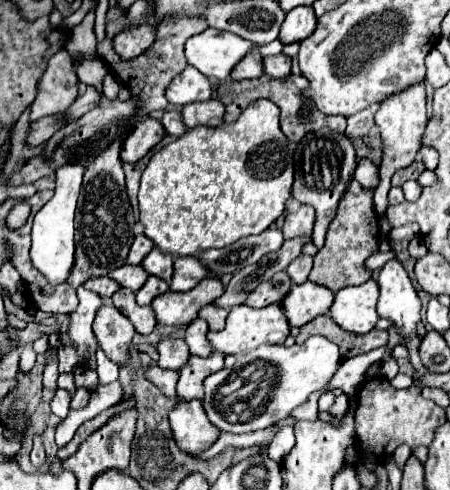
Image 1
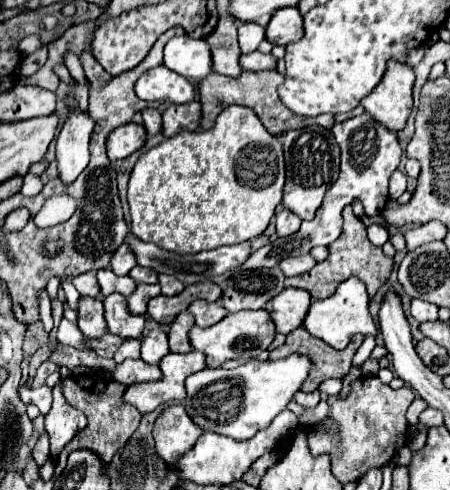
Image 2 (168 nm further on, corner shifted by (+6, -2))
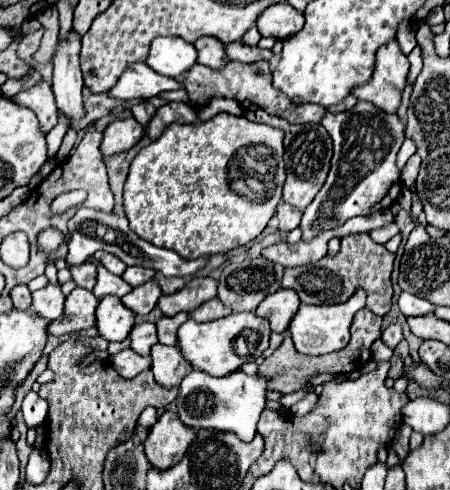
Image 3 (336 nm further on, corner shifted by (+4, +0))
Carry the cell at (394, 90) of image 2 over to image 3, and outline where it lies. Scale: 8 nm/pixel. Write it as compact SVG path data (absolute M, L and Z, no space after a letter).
M397 40L378 48L376 68L372 80L360 88L354 88L358 100L368 100L384 112L396 114L402 102L402 92L408 84L408 58L400 52Z

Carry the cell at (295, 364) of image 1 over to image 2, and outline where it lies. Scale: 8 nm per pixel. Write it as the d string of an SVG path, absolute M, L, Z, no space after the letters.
M292 354L276 362L250 360L234 370L204 368L188 376L184 382L184 408L192 422L202 430L212 430L236 440L250 440L288 406L292 396L300 390L310 368L310 358L300 354Z

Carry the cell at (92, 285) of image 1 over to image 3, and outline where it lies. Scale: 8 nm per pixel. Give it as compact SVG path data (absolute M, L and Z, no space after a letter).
M84 262L80 266L72 266L70 272L72 272L72 280L78 286L82 286L86 290L94 288L94 284L96 284L96 264L94 262Z

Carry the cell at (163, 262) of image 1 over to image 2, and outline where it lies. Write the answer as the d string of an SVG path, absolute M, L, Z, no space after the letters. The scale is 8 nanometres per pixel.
M136 266L136 268L132 268L130 270L130 274L128 274L134 282L144 282L144 284L156 284L158 282L158 274L154 272L154 270L150 270L150 268L142 268L142 266Z

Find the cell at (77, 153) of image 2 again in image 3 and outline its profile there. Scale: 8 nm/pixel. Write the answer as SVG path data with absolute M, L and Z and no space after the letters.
M72 32L66 42L58 44L54 56L54 98L58 110L68 116L70 122L80 122L86 116L82 102L82 72L80 72L80 36Z

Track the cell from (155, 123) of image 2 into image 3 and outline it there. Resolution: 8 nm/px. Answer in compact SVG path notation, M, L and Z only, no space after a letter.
M138 102L138 104L134 104L132 106L132 114L134 114L134 118L142 124L142 126L146 126L148 122L150 122L150 118L154 116L154 112L156 112L156 108L154 108L154 104L152 102Z

